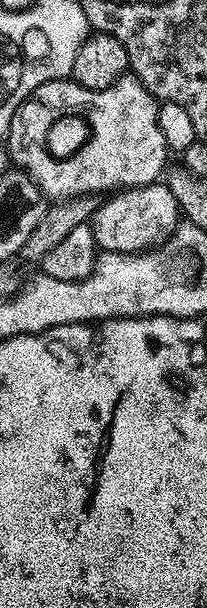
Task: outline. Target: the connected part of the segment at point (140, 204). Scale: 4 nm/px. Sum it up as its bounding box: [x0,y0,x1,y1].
[90,183,181,253]

